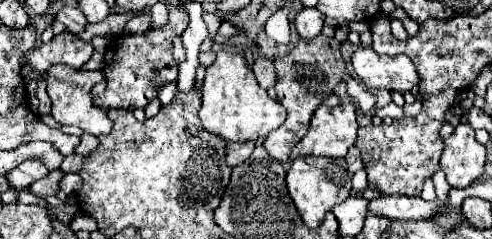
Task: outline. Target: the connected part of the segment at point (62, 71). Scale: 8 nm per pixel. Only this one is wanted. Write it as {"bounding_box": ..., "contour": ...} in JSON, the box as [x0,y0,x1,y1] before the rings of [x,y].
{"bounding_box":[47,64,113,136],"contour":[[[57,64],[51,66],[47,70],[47,94],[53,102],[53,110],[51,116],[59,122],[59,124],[69,124],[69,126],[77,126],[83,132],[89,132],[93,136],[103,136],[111,132],[113,122],[107,118],[105,110],[93,106],[93,96],[91,96],[91,88],[103,80],[103,72],[95,70],[95,72],[85,72],[85,70],[73,70],[71,66],[65,64]]]}

